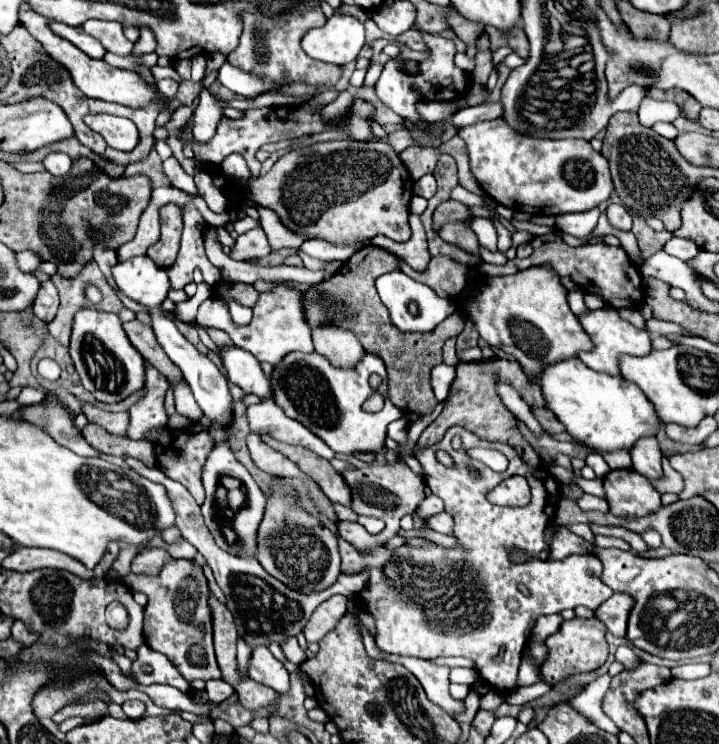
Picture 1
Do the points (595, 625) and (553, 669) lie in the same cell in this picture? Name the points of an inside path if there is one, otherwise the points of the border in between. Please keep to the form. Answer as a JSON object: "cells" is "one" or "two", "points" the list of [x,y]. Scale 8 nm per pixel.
{"cells":"one","points":[[577,631]]}

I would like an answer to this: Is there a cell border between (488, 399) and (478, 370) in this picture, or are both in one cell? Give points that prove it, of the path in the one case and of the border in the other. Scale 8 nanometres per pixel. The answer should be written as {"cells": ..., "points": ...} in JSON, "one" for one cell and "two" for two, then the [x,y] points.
{"cells":"one","points":[[482,384]]}

